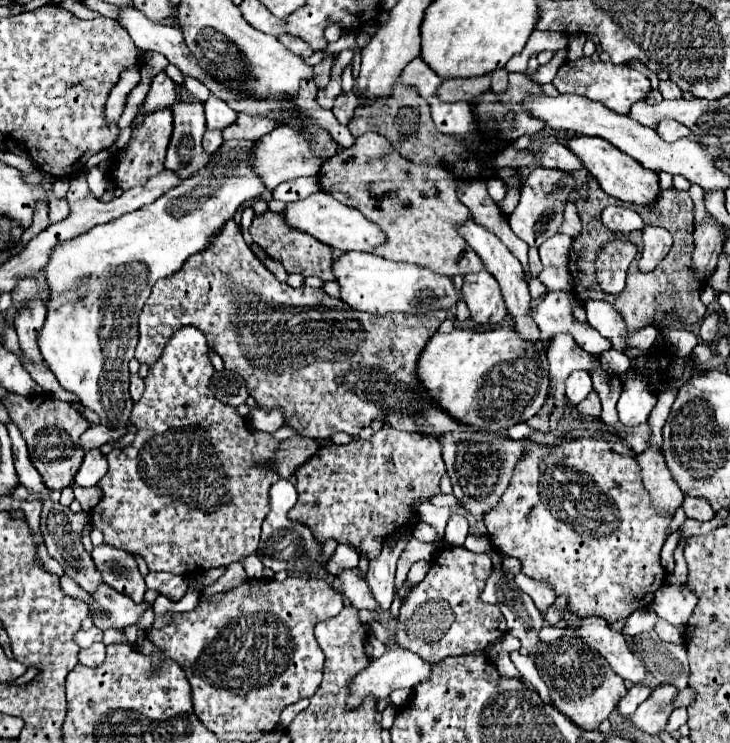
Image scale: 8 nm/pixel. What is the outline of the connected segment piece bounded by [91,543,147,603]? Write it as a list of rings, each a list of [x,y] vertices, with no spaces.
[[[103,543],[93,547],[91,557],[109,587],[131,597],[135,603],[143,601],[143,593],[147,591],[147,587],[131,553]]]

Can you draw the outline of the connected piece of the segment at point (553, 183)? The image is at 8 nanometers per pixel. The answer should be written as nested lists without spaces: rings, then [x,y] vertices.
[[[545,167],[531,169],[531,173],[525,177],[521,185],[519,205],[509,215],[509,225],[513,233],[519,239],[523,239],[527,245],[535,245],[535,247],[539,247],[543,241],[553,237],[563,223],[563,209],[575,187],[577,187],[577,181],[571,173],[565,173],[561,169],[545,169]]]

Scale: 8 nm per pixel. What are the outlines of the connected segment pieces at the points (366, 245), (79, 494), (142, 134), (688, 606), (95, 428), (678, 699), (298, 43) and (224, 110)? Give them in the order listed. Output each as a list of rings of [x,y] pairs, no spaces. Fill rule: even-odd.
[[[317,191],[303,201],[287,203],[283,217],[291,229],[309,233],[311,237],[319,239],[321,243],[331,245],[333,249],[341,249],[341,251],[371,251],[375,245],[385,241],[385,235],[381,233],[381,229],[375,223],[367,221],[357,209],[343,205],[337,199],[331,199],[331,195],[327,195],[323,191]]]
[[[73,485],[73,491],[75,491],[75,499],[81,503],[81,507],[83,507],[85,513],[89,513],[101,501],[101,489],[99,487],[87,487],[87,489],[83,489],[83,487]]]
[[[161,109],[161,111],[145,115],[135,131],[135,137],[131,137],[129,141],[127,153],[111,165],[111,177],[115,179],[115,185],[127,191],[131,187],[143,185],[147,177],[159,173],[165,163],[165,151],[169,145],[169,137],[171,137],[171,109]]]
[[[663,585],[663,589],[655,593],[655,601],[651,607],[659,617],[665,617],[671,625],[687,627],[687,621],[695,609],[695,603],[697,603],[697,597],[689,593],[687,585],[683,587]]]
[[[91,425],[87,429],[87,433],[81,435],[81,445],[83,445],[83,451],[89,451],[89,449],[99,449],[103,443],[111,441],[111,439],[117,439],[117,437],[123,437],[127,433],[127,427],[115,431],[115,429],[107,429],[103,425]]]
[[[687,687],[687,689],[683,689],[683,691],[679,691],[679,693],[675,695],[673,705],[675,705],[675,707],[687,707],[693,699],[695,699],[695,691],[693,691],[691,687]]]
[[[281,35],[279,39],[285,41],[285,45],[287,45],[293,53],[299,53],[301,57],[311,57],[311,55],[313,55],[313,49],[309,49],[311,45],[309,45],[307,41],[303,41],[303,39],[297,39],[297,37],[293,37],[293,35]]]
[[[211,95],[205,101],[205,117],[207,117],[207,129],[219,129],[223,131],[227,125],[231,125],[237,119],[237,113],[229,109],[229,105],[219,97]]]

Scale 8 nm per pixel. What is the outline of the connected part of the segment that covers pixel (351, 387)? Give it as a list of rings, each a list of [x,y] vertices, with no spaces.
[[[227,221],[219,239],[215,237],[211,243],[211,249],[197,253],[187,261],[187,265],[183,265],[183,269],[157,281],[139,317],[139,345],[135,349],[135,357],[141,363],[153,365],[161,357],[167,339],[177,329],[193,325],[203,331],[209,347],[221,355],[225,367],[237,371],[247,381],[249,395],[257,405],[263,409],[283,409],[287,419],[285,425],[297,429],[299,435],[313,439],[329,439],[341,431],[359,435],[359,431],[369,427],[375,419],[389,423],[399,431],[415,431],[433,437],[451,431],[483,431],[475,425],[455,421],[455,417],[439,407],[417,377],[421,351],[443,321],[445,311],[373,315],[357,311],[341,299],[329,297],[321,287],[315,289],[303,285],[293,289],[287,283],[277,281],[277,277],[251,253],[239,225],[235,221]]]

